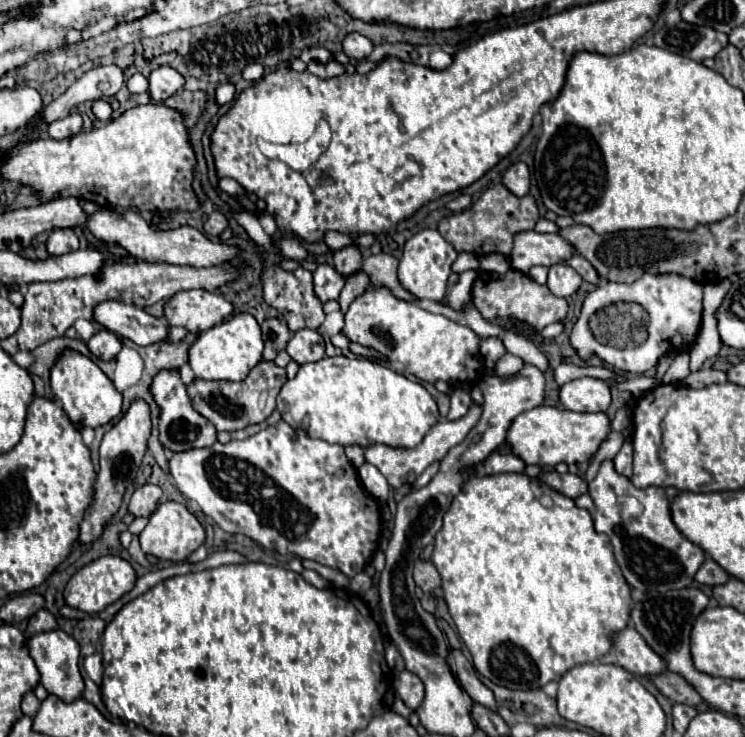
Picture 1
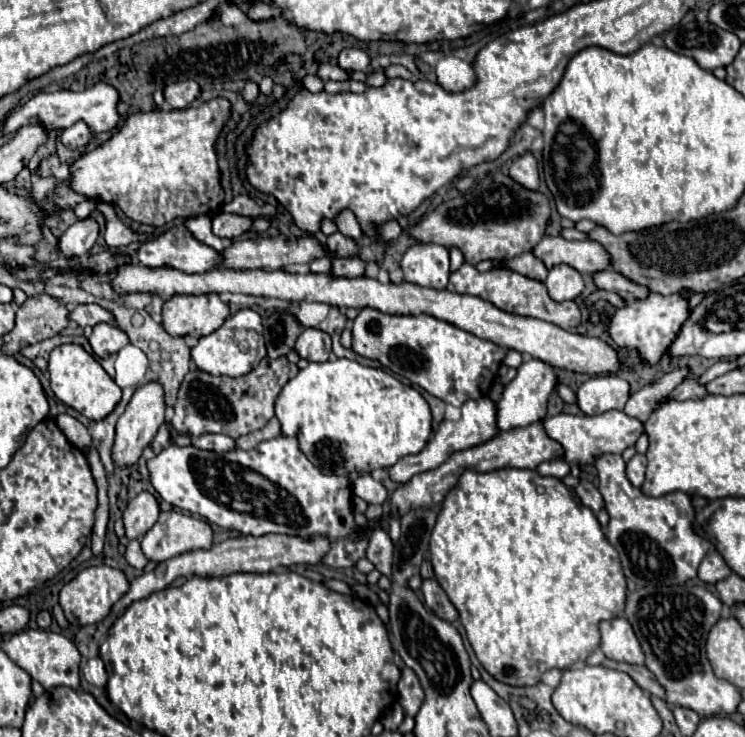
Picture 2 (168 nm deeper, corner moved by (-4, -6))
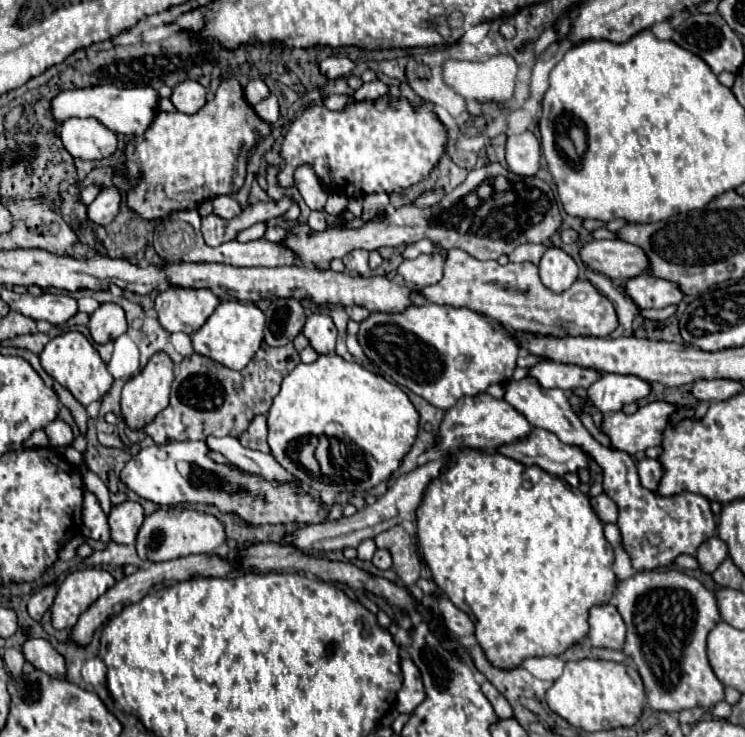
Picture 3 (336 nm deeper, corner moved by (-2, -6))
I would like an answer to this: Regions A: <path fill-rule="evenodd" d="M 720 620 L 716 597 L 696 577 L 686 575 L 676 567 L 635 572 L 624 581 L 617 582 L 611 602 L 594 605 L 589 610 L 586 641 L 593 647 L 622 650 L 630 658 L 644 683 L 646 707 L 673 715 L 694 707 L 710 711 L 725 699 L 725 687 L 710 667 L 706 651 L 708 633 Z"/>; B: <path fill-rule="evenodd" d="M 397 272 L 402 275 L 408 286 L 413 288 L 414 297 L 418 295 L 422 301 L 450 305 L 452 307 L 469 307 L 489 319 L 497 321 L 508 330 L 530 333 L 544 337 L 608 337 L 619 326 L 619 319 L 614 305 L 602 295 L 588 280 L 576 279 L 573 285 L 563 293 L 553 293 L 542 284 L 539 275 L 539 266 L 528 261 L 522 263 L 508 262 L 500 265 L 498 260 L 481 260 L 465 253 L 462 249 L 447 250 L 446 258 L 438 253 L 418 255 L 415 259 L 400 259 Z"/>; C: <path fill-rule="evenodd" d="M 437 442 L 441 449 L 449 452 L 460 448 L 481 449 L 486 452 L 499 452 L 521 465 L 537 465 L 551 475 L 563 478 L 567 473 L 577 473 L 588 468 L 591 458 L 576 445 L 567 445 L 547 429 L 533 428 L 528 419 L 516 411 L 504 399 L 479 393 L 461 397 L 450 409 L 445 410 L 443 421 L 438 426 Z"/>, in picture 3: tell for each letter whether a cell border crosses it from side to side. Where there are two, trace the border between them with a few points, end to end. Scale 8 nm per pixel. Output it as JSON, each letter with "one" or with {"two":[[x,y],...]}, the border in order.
{"A":{"two":[[612,601],[625,625],[622,649]]},"B":{"two":[[445,258],[442,275],[434,284],[413,288]]},"C":{"two":[[533,428],[531,433],[525,438],[503,444],[497,451]]}}

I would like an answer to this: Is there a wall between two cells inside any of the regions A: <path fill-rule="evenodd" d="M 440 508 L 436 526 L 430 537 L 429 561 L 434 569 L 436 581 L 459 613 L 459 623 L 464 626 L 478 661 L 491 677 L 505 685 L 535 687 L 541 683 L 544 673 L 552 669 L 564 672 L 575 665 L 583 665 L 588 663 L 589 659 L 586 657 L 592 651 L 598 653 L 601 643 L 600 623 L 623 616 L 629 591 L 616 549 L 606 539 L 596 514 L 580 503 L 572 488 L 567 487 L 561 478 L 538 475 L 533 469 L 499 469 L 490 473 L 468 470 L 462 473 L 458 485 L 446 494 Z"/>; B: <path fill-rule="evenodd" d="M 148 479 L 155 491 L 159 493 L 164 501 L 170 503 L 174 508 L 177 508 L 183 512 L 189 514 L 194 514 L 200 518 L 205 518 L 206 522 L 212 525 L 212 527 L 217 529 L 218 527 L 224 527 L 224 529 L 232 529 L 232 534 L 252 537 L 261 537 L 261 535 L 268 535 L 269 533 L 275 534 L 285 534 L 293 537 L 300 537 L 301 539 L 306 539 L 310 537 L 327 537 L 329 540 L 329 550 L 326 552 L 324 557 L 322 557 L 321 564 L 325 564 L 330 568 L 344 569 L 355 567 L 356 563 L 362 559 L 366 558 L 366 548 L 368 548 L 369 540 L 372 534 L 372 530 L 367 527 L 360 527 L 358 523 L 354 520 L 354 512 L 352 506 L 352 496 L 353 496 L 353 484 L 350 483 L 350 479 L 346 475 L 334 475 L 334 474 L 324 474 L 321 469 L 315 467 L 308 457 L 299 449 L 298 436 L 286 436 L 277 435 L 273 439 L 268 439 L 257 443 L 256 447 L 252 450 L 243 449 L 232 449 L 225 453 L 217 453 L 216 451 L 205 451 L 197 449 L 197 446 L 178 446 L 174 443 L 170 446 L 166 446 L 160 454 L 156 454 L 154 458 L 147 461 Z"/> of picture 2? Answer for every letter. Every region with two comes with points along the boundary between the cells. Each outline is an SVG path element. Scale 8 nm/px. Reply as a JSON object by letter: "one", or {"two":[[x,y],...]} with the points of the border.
{"A":"one","B":"one"}

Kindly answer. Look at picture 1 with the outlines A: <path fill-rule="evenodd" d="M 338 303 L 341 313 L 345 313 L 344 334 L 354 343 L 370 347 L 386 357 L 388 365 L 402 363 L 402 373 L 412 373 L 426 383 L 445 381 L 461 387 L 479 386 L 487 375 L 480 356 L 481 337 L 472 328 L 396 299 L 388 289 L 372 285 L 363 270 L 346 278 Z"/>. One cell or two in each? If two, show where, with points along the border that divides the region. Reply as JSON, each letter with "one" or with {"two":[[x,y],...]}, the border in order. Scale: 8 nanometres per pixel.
{"A":{"two":[[372,286],[360,294],[347,307],[345,312]]}}

